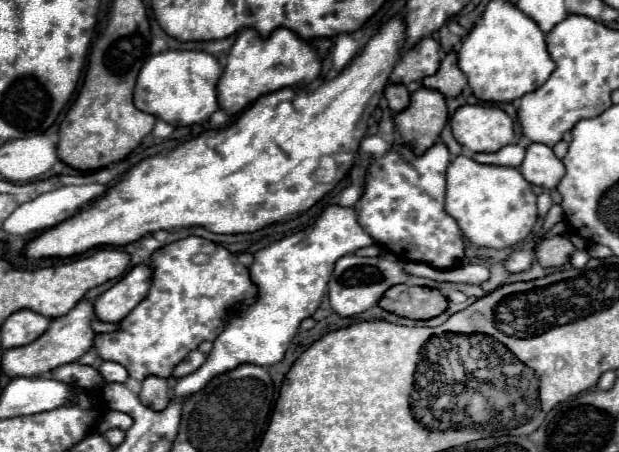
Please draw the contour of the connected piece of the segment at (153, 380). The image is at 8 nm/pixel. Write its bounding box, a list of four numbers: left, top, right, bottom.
[139,376,171,410]

